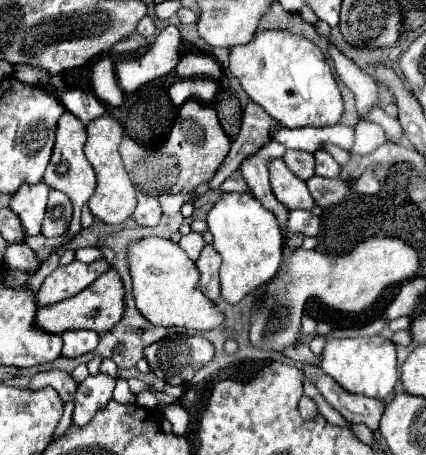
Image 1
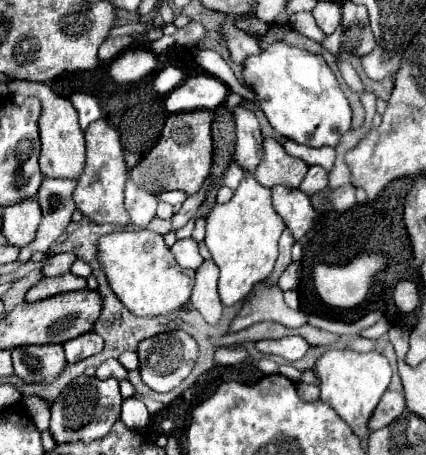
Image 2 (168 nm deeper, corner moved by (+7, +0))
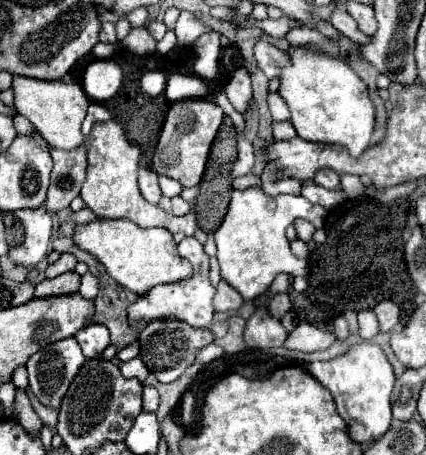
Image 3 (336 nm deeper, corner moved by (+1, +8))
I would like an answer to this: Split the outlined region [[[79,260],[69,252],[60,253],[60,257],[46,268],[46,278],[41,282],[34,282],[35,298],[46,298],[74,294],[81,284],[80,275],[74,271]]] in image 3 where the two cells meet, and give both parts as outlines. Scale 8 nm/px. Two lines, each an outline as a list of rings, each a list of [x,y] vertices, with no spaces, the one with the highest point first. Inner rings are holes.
[[[69,252],[60,253],[60,257],[46,268],[46,278],[51,279],[60,276],[64,272],[74,271],[74,267],[79,260]]]
[[[76,271],[64,272],[55,278],[44,278],[41,282],[34,282],[35,298],[46,298],[74,294],[78,292],[81,284],[81,277]]]

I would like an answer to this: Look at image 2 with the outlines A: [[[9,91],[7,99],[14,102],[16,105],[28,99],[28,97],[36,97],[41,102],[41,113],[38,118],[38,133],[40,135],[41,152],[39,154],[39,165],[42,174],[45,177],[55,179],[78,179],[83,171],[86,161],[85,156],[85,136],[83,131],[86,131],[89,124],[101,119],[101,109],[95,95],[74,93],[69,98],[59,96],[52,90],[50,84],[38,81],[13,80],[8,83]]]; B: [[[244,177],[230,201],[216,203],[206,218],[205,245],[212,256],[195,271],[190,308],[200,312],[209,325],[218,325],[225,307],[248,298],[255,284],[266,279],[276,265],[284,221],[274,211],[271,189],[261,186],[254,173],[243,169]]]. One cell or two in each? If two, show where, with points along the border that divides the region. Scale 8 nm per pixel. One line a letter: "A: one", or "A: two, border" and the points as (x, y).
A: two, border (69, 98), (77, 111), (78, 125), (83, 130)
B: two, border (211, 258), (218, 268), (218, 297), (225, 306)

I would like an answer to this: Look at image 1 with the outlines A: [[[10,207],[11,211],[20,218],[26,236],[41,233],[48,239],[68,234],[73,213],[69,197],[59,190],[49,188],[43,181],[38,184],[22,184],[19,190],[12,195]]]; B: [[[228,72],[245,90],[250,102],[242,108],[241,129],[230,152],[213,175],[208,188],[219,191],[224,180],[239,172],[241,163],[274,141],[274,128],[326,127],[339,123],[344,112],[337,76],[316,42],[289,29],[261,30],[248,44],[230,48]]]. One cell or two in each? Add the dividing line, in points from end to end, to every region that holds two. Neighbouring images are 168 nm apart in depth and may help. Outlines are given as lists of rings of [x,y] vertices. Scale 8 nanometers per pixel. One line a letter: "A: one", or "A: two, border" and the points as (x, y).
A: two, border (51, 189), (47, 194), (40, 232)
B: two, border (250, 101), (254, 101), (282, 126)

